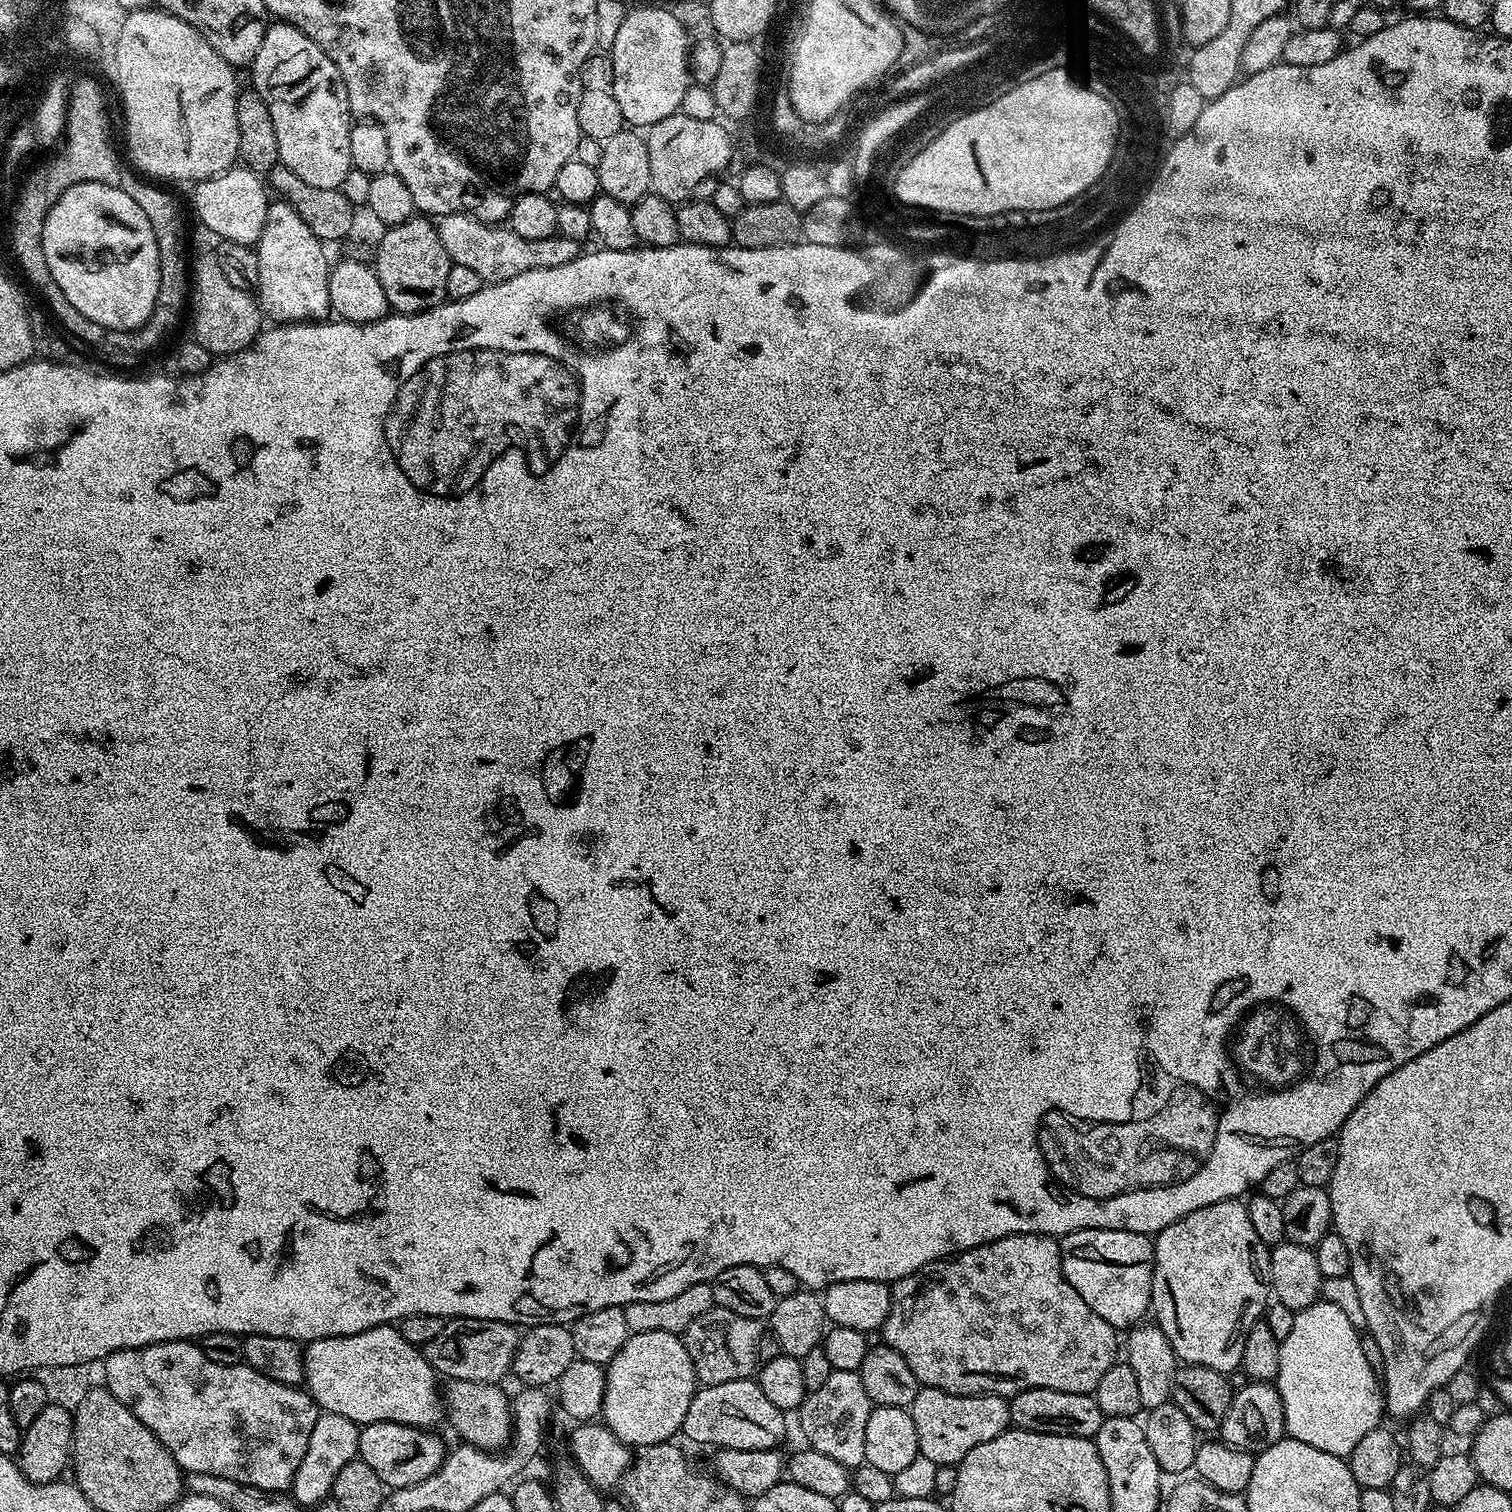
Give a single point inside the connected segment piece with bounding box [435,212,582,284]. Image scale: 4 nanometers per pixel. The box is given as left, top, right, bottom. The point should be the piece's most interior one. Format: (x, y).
(495, 253)

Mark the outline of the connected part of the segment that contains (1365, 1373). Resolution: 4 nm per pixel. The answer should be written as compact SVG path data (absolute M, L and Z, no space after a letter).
M1323 1298L1296 1313L1290 1334L1280 1341L1278 1374L1274 1381L1282 1398L1284 1430L1291 1439L1306 1442L1306 1446L1314 1446L1317 1450L1326 1450L1326 1454L1346 1458L1364 1435L1381 1427L1380 1415L1383 1417L1386 1412L1382 1384L1377 1369L1376 1372L1372 1369L1364 1353L1360 1336L1361 1333L1350 1324L1346 1314Z

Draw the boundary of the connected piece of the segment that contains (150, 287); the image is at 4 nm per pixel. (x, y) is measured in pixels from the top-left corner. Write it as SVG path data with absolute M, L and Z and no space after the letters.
M84 180L66 189L44 219L42 250L58 290L62 290L66 302L70 302L78 314L90 318L90 322L98 322L98 326L116 334L128 334L131 328L139 330L152 316L160 285L158 242L150 218L142 214L138 202L134 202L123 187L102 180Z

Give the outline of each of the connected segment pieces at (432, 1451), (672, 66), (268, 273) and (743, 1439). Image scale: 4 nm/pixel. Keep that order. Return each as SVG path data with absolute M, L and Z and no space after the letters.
M394 1422L365 1424L360 1430L358 1456L359 1459L366 1462L366 1466L370 1466L370 1470L374 1470L374 1474L378 1474L378 1478L382 1478L382 1482L389 1489L414 1486L426 1478L430 1478L430 1474L434 1474L434 1470L438 1470L438 1466L442 1466L446 1447L444 1448L443 1442L435 1436L436 1434L432 1430Z
M636 8L628 10L618 27L612 57L612 84L610 91L622 106L625 125L636 130L647 130L680 112L682 94L690 83L688 71L689 29L679 15L664 8Z
M283 198L269 203L266 226L262 226L260 239L254 245L258 258L258 303L263 315L277 320L277 325L324 322L329 319L330 286L328 274L330 259L324 253L325 241L319 240L298 218L294 206Z
M749 1378L697 1387L690 1410L686 1410L682 1432L696 1444L716 1444L717 1449L779 1449L788 1432L788 1424L784 1420L787 1420L786 1413L762 1394L755 1379Z

